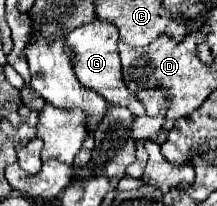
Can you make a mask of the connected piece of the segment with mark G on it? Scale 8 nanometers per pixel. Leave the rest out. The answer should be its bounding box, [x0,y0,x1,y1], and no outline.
[66,19,144,115]

